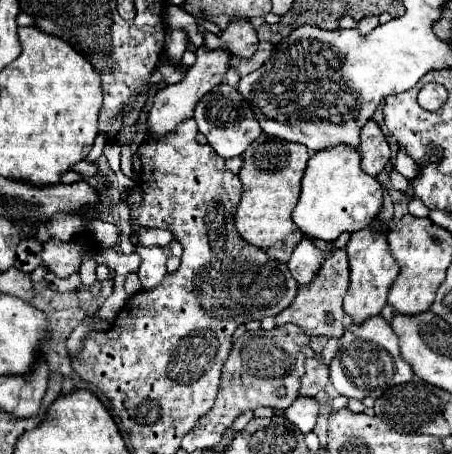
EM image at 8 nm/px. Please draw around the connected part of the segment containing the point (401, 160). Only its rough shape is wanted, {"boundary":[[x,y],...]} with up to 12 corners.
{"boundary":[[397,152],[395,170],[407,180],[419,176],[419,166],[407,154]]}

